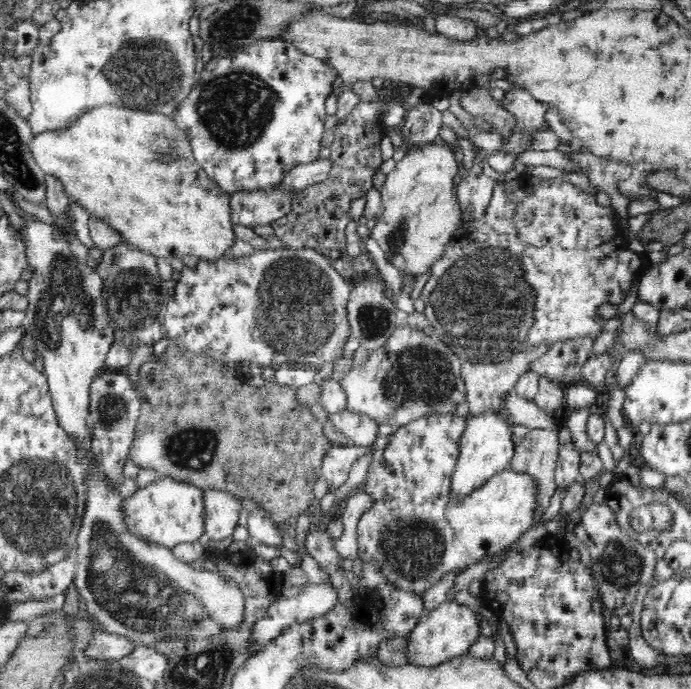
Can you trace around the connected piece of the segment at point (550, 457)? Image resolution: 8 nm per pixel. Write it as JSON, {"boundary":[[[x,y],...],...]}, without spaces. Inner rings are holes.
{"boundary":[[[530,429],[522,440],[521,447],[515,450],[509,468],[516,473],[526,473],[534,479],[536,485],[536,505],[533,511],[532,525],[542,520],[544,510],[550,506],[550,498],[556,492],[555,470],[560,453],[559,436],[552,429]]]}

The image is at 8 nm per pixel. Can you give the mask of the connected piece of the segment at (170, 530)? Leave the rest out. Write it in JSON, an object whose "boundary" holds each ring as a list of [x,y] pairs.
{"boundary":[[[157,477],[132,496],[123,498],[121,520],[132,536],[167,546],[174,550],[182,543],[196,542],[205,532],[204,502],[201,488],[178,482],[170,477]]]}

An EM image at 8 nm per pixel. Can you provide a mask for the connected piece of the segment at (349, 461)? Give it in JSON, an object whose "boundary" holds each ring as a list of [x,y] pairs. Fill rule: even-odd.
{"boundary":[[[331,446],[324,453],[324,460],[321,460],[321,476],[326,478],[330,492],[334,494],[338,486],[342,486],[348,479],[348,472],[352,464],[364,456],[371,449],[370,447],[357,446]]]}

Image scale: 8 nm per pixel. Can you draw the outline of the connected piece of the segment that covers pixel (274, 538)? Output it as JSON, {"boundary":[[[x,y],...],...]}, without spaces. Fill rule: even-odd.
{"boundary":[[[240,498],[241,510],[238,525],[244,526],[252,538],[268,546],[283,546],[283,537],[279,527],[268,517],[268,514],[248,498]]]}

